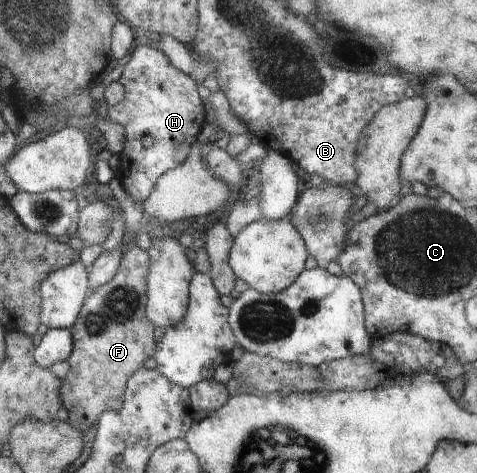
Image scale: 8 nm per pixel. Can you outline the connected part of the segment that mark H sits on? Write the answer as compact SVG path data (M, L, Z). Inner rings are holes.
M158 43L137 46L120 81L126 86L125 100L110 106L108 111L108 118L126 126L126 147L120 155L116 176L129 197L135 202L144 202L153 194L162 174L174 171L185 161L190 147L196 143L207 123L206 103L198 91L202 83L170 63ZM146 135L152 137L152 145L148 147Z

